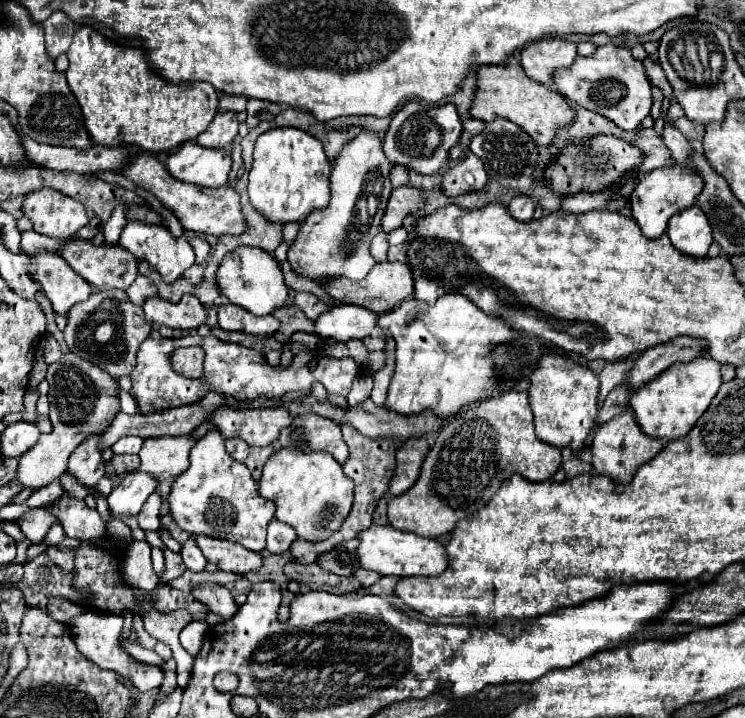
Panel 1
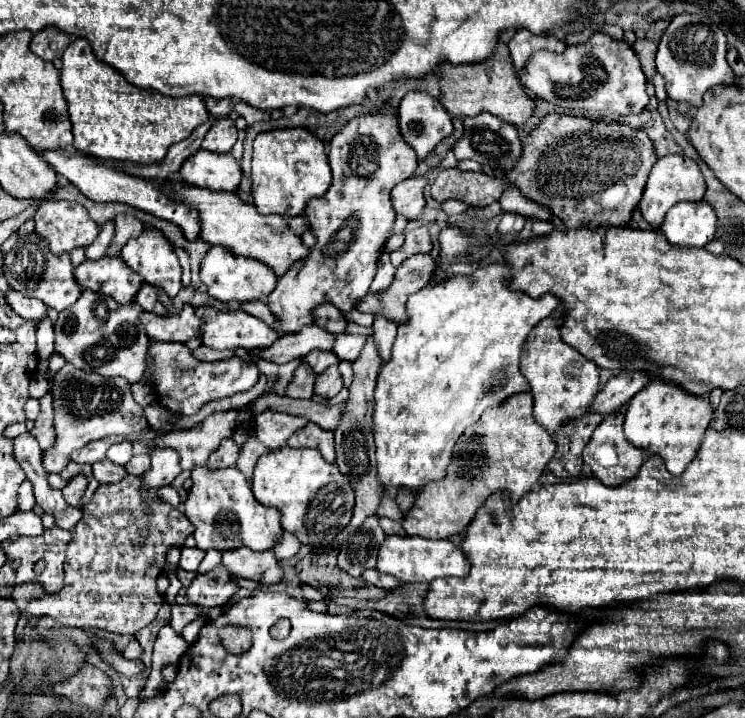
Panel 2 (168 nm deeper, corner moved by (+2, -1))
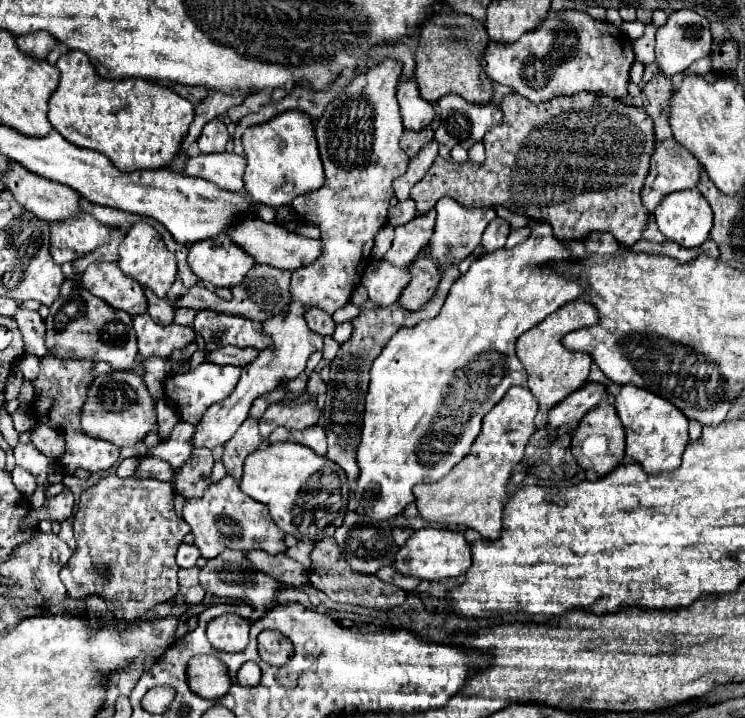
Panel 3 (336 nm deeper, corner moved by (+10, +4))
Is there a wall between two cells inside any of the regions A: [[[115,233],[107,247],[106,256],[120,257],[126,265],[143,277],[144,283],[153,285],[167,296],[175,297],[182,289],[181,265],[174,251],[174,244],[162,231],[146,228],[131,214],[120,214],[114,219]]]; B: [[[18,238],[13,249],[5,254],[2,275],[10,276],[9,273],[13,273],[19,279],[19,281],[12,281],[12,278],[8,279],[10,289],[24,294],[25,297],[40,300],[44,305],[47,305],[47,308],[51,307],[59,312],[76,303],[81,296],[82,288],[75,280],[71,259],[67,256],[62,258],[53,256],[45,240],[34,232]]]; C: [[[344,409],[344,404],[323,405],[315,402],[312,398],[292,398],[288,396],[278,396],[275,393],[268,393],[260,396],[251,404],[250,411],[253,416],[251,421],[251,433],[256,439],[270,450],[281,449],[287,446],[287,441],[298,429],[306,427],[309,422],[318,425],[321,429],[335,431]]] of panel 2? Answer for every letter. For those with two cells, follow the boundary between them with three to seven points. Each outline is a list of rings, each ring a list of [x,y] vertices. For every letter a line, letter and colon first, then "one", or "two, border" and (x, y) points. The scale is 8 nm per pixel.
A: two, border (145, 227), (135, 238), (131, 238), (121, 248), (120, 256)
B: one
C: two, border (253, 417), (265, 409), (271, 408), (277, 411), (301, 415), (310, 421)

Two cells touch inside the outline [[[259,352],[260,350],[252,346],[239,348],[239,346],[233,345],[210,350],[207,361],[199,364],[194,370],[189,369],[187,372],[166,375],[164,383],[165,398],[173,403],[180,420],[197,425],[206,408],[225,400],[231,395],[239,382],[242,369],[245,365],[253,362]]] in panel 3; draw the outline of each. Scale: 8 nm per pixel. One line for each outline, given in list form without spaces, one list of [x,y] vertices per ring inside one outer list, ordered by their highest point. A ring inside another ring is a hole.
[[[228,345],[210,350],[207,361],[222,365],[231,364],[232,366],[240,366],[243,369],[245,365],[257,358],[259,352],[260,350],[252,346],[239,348],[239,346]]]
[[[206,361],[199,364],[194,370],[189,369],[187,372],[166,375],[164,383],[165,398],[170,403],[173,403],[180,420],[197,425],[206,408],[216,404],[216,402],[225,400],[231,395],[239,382],[241,371],[240,366],[215,364],[214,362]]]

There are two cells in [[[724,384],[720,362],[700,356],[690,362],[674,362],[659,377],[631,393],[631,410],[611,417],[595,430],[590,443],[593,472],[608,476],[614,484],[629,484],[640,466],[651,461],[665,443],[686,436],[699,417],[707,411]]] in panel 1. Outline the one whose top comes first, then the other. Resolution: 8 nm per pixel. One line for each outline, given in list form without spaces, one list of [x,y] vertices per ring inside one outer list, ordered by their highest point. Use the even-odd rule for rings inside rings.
[[[700,356],[690,362],[674,362],[659,377],[634,389],[631,393],[631,411],[643,433],[667,443],[689,433],[699,417],[707,411],[721,384],[724,384],[724,380],[720,362],[709,356]]]
[[[628,410],[611,417],[611,420],[602,423],[602,426],[595,430],[590,443],[593,455],[590,464],[593,466],[593,472],[608,476],[614,484],[629,484],[640,466],[655,458],[664,445],[664,441],[660,438],[652,438],[643,433],[635,420],[634,413]]]

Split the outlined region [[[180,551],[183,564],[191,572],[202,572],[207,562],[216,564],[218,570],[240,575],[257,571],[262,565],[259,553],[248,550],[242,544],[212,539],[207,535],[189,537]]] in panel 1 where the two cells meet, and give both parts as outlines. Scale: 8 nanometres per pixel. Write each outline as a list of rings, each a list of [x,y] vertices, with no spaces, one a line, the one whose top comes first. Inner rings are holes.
[[[194,535],[193,539],[207,562],[216,564],[218,570],[245,575],[247,572],[257,571],[262,565],[261,555],[242,544],[212,539],[207,535]]]
[[[193,536],[185,541],[180,551],[180,556],[186,569],[191,570],[191,572],[202,572],[205,569],[207,560],[199,550],[198,545],[195,545]]]

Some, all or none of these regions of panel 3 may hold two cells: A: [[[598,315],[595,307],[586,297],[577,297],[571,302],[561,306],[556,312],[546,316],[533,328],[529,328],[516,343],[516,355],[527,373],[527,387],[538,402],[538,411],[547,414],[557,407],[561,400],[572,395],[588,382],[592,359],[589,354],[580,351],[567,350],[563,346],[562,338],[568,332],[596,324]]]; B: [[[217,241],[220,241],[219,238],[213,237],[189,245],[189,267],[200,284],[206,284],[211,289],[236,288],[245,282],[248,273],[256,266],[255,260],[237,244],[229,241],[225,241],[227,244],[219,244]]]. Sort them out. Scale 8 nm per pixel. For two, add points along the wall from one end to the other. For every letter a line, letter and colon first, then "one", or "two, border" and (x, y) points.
A: one
B: one

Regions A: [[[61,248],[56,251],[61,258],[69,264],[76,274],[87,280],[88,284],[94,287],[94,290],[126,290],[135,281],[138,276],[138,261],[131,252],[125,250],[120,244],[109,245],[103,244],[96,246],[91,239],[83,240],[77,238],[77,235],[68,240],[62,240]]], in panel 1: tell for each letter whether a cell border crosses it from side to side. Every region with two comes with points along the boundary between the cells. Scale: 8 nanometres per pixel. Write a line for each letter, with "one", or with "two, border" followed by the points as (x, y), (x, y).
A: one

